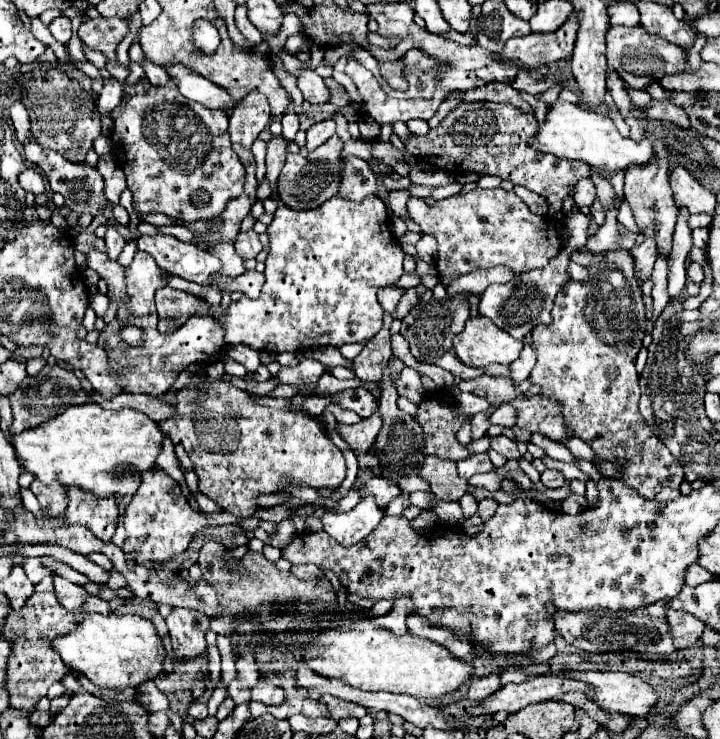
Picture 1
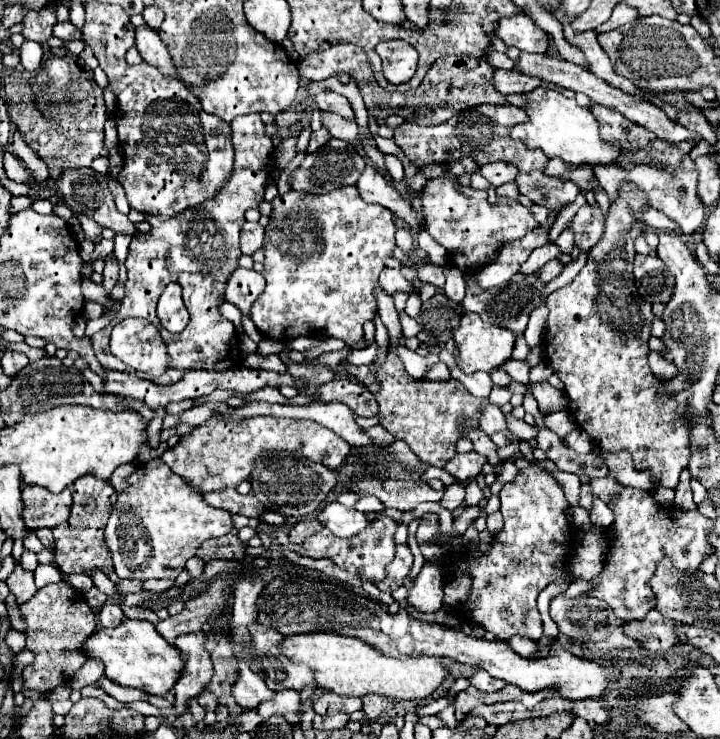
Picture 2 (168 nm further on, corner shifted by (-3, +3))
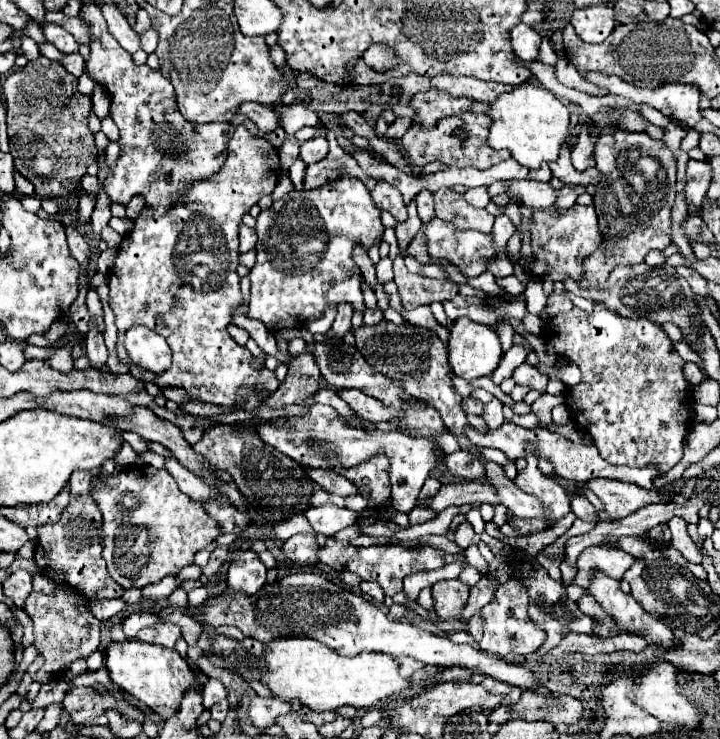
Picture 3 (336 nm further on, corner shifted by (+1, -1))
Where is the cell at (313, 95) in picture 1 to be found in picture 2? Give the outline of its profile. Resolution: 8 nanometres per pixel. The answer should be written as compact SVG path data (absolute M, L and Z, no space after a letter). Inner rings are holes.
M321 91L319 95L315 95L315 101L317 101L317 105L319 105L321 111L337 113L337 115L349 119L349 121L355 119L353 109L351 109L351 103L343 95L339 95L335 91Z

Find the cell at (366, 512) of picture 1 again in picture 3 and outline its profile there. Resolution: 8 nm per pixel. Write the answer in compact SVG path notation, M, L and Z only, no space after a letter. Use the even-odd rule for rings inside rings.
M333 503L309 507L305 517L309 519L315 533L321 533L321 535L335 535L357 521L357 513L353 513L347 507L337 507Z

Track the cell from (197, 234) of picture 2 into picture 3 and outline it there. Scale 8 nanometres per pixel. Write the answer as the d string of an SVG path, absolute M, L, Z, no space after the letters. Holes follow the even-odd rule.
M237 125L227 147L227 161L217 175L195 183L159 219L153 219L145 207L135 219L133 231L123 237L117 261L109 271L109 303L119 331L115 349L127 363L123 335L131 323L143 323L163 335L173 351L173 365L157 377L159 389L183 387L191 397L233 405L237 389L247 385L249 395L241 409L251 411L261 401L257 397L259 385L271 393L279 387L275 373L265 367L255 369L247 347L237 345L227 333L233 309L243 301L237 275L237 229L243 215L261 197L271 195L279 175L278 150L263 137L251 135L245 125Z

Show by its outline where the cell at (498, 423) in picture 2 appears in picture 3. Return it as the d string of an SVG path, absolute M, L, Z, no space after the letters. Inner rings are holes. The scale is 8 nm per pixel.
M467 397L467 399L463 399L463 411L465 413L471 413L471 415L483 415L483 403L481 401L477 401L477 399L473 399L473 397Z

